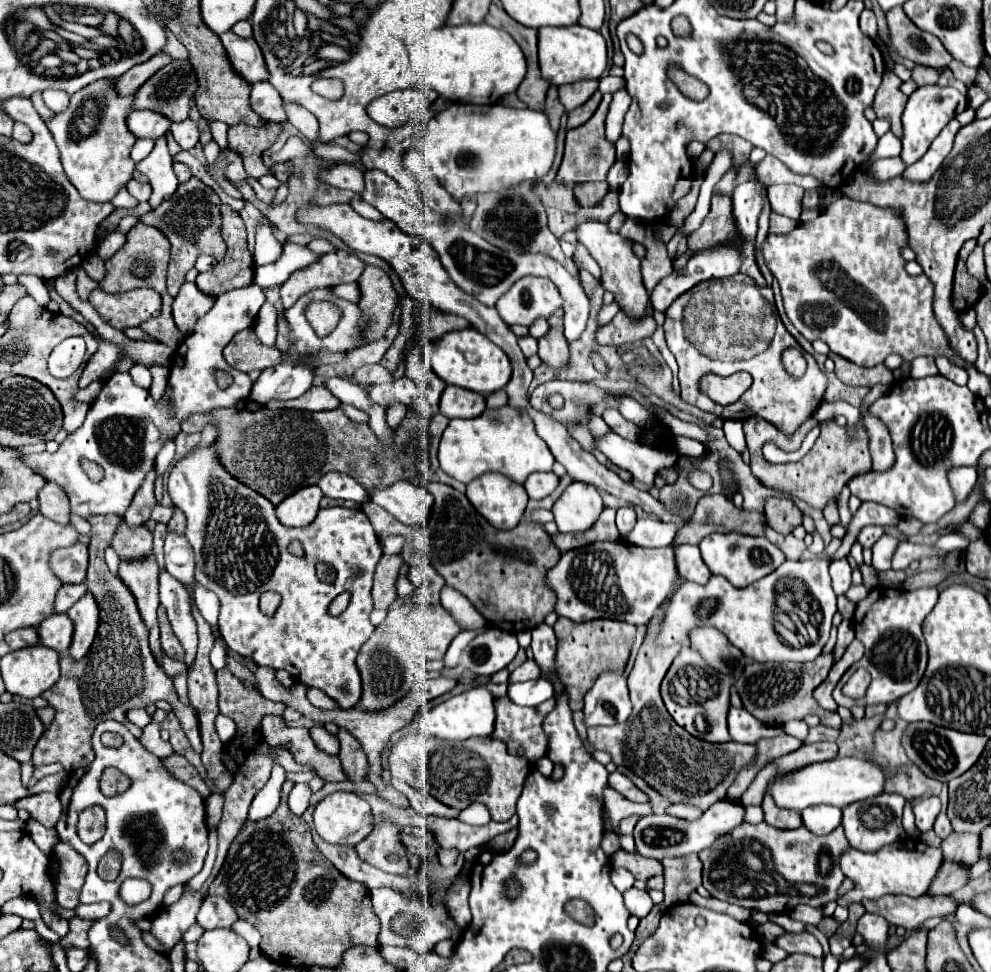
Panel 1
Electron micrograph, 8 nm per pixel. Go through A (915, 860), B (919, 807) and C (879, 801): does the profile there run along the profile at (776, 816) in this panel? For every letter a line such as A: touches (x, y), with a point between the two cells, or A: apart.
A: apart
B: apart
C: apart

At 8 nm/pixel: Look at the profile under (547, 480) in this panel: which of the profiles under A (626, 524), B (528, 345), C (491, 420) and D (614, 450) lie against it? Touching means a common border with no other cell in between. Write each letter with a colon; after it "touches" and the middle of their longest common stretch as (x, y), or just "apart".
A: apart
B: apart
C: touches (535, 472)
D: apart

